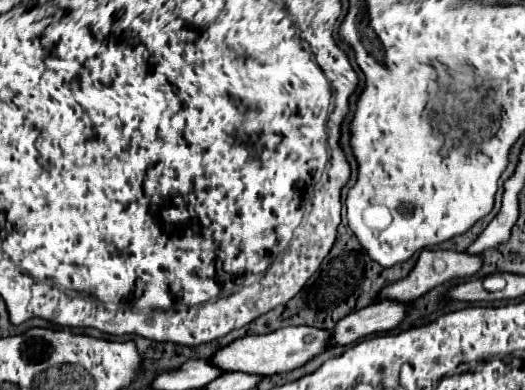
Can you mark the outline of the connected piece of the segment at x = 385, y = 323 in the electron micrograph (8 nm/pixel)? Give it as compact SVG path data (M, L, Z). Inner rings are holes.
M393 300L373 302L357 312L351 312L349 316L341 318L335 324L335 328L331 330L329 348L347 346L369 334L397 328L399 322L405 318L405 314L407 314L407 304L403 302L393 302Z

